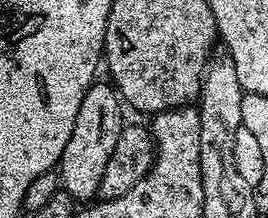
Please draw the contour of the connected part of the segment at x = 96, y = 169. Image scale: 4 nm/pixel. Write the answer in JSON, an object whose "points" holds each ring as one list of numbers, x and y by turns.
{"points":[[95,81,94,85,88,88,88,92,84,92,80,112,76,112,76,124,72,124,72,136,68,144,64,144,62,158,56,167,60,175,61,189,76,200,90,197,93,199,97,195,100,178,124,125,122,110,124,111,124,106,119,99,118,91,109,81]]}

